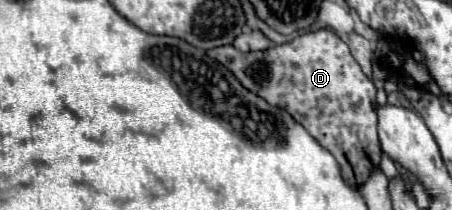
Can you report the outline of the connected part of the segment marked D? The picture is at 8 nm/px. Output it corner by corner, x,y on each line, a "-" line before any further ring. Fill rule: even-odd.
317,29
317,31
303,33
295,37
291,43
277,45
263,53
261,51
243,53
243,51
237,51
233,45
227,45
227,47
209,49
207,55
219,61
221,65
225,65
245,89
263,97
267,103
285,109
299,125
303,125
319,141
319,145
325,147
337,159
345,183
357,189
375,171
379,171
379,163
383,157
383,151
377,139
377,117
373,111
373,99
375,99
377,89
373,81
365,77
365,73
353,59
349,47
335,33
327,33
327,31
329,29

